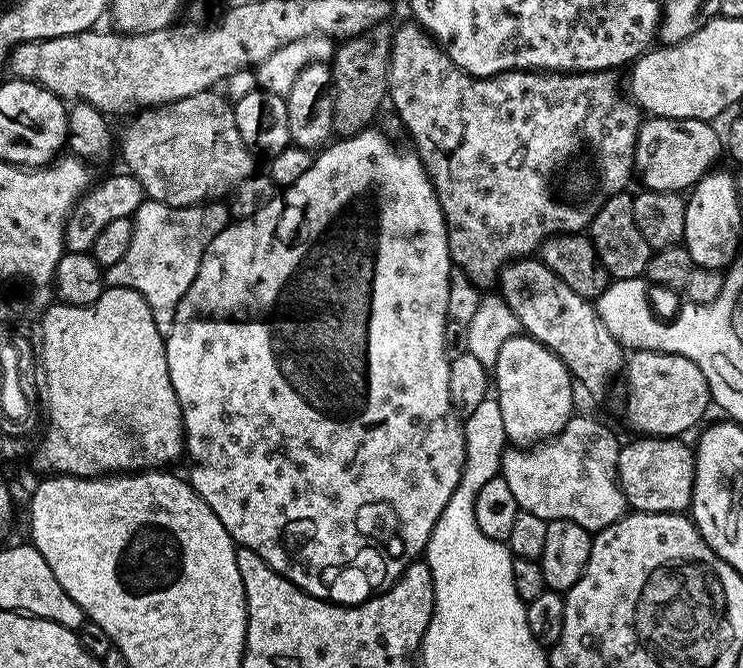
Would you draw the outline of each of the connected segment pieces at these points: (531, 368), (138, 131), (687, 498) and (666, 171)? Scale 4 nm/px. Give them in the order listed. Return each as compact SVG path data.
M527 334L506 338L498 350L494 369L494 399L502 410L505 437L513 445L531 446L551 440L573 415L574 381L568 367L542 342Z
M209 90L190 94L170 106L149 107L143 113L145 116L125 126L124 137L118 140L118 152L124 155L124 164L128 167L125 169L138 178L147 199L157 200L171 208L190 208L227 197L232 189L257 171L257 157L238 130L233 105L217 92Z
M644 436L625 443L618 454L616 478L628 500L629 509L638 512L682 512L692 507L696 457L680 438Z
M654 116L645 119L636 135L636 167L635 175L649 192L679 192L693 188L698 181L717 167L716 159L722 156L722 136L712 129L713 125L706 120L691 120L690 118L666 118Z

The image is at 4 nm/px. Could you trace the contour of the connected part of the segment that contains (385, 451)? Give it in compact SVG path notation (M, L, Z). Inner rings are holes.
M365 130L356 136L346 136L329 143L313 159L310 170L298 178L290 187L283 189L282 194L276 194L252 217L229 223L206 246L202 254L202 262L198 266L198 274L194 274L194 282L190 282L190 290L182 294L182 302L178 302L178 310L174 314L174 322L170 334L166 337L166 362L170 366L170 382L174 386L174 394L180 403L184 419L184 442L187 459L192 459L192 489L218 514L218 522L226 526L233 540L241 548L254 550L258 558L262 558L278 575L287 578L291 584L298 586L306 594L319 600L328 600L332 604L360 604L369 600L375 593L389 588L402 573L412 565L427 549L428 539L442 514L446 510L446 502L450 502L450 494L458 486L464 469L464 425L461 417L452 406L450 398L450 353L444 342L446 326L449 322L448 303L450 302L451 274L454 269L450 246L448 245L448 223L444 221L444 212L436 197L436 188L428 178L428 169L415 151L404 148L396 149L380 132Z

